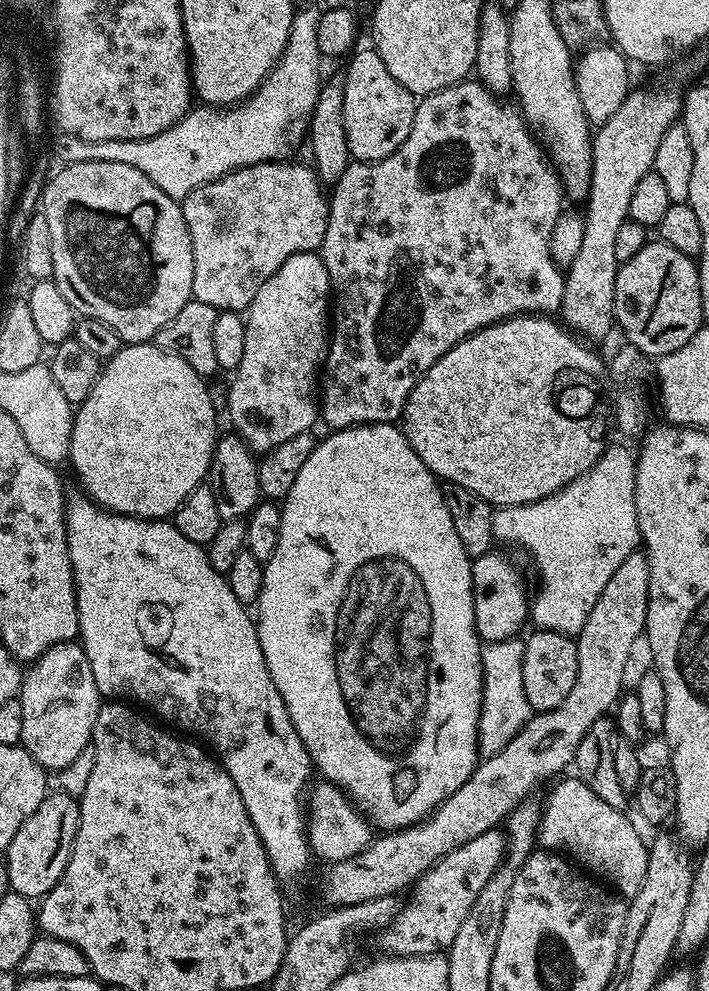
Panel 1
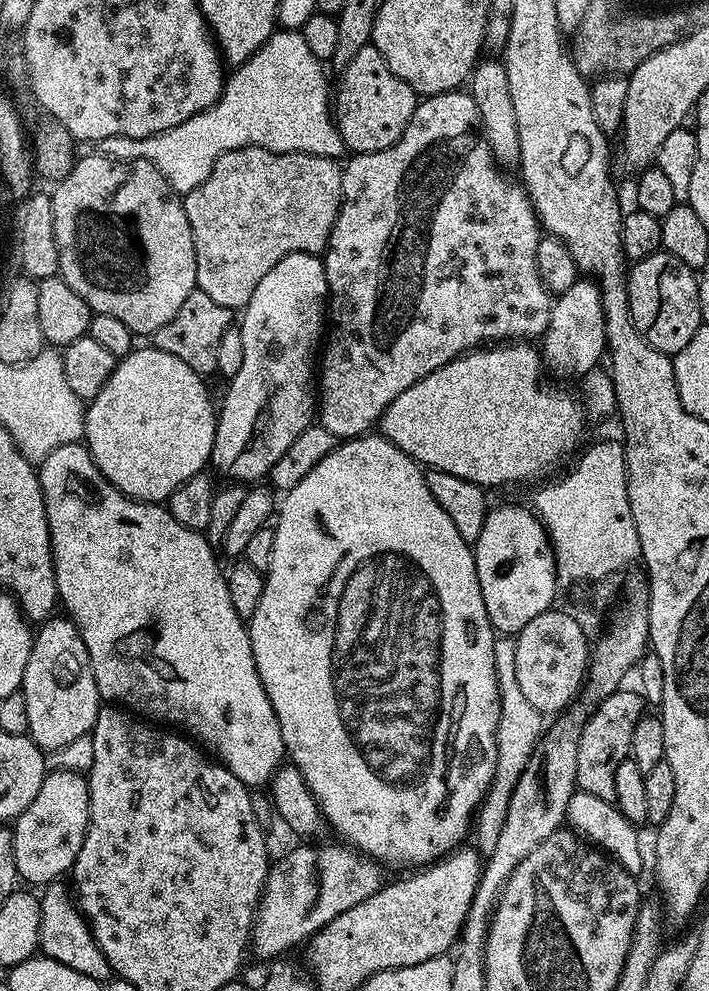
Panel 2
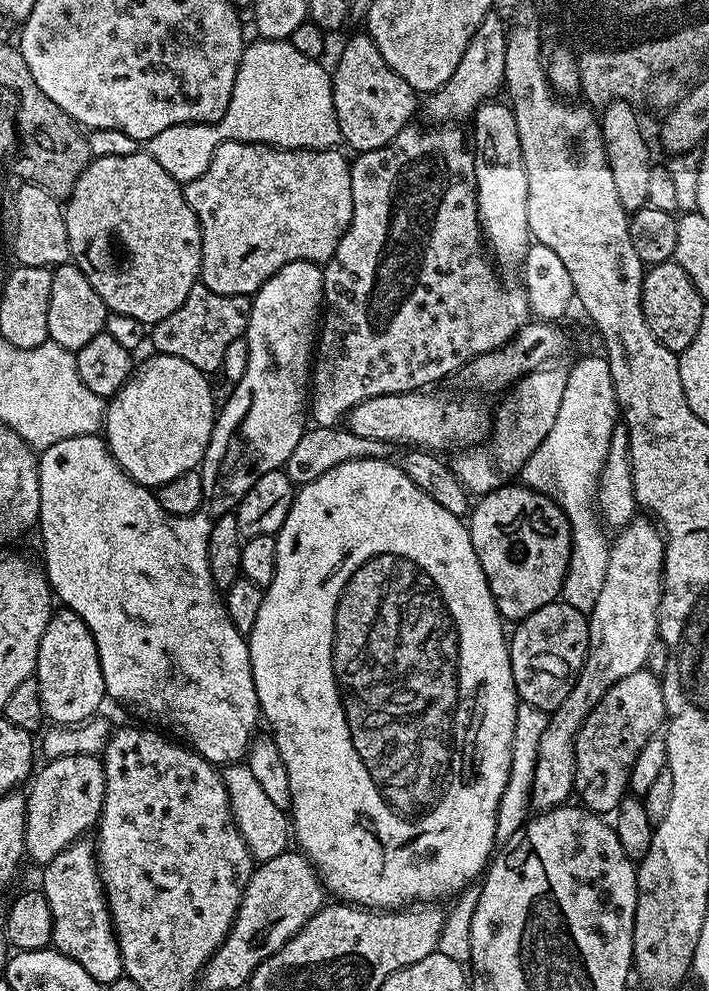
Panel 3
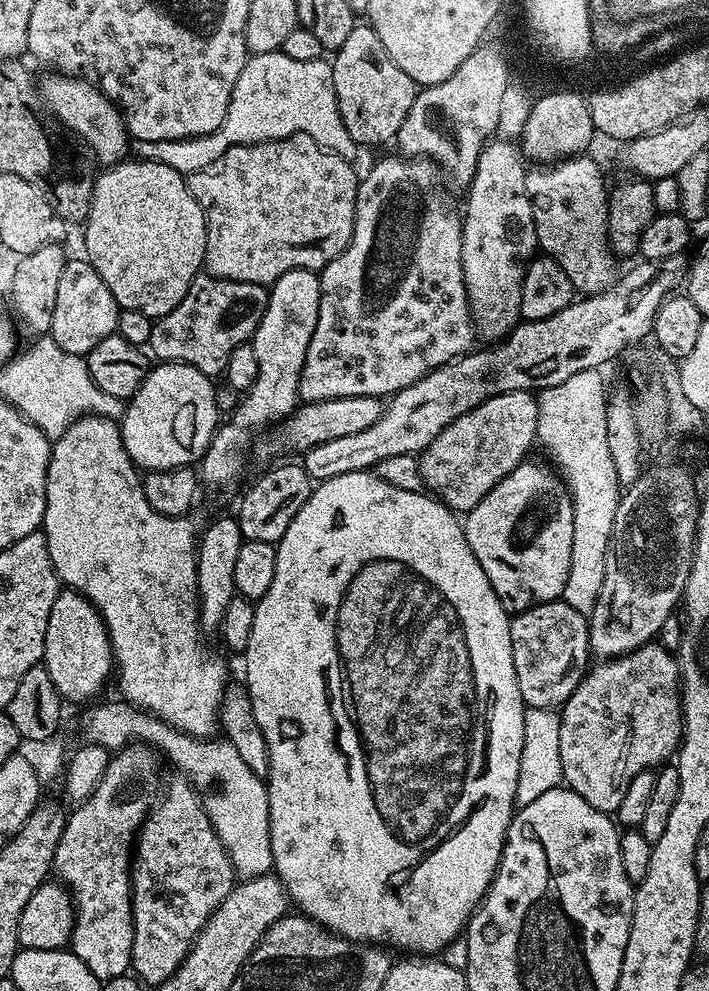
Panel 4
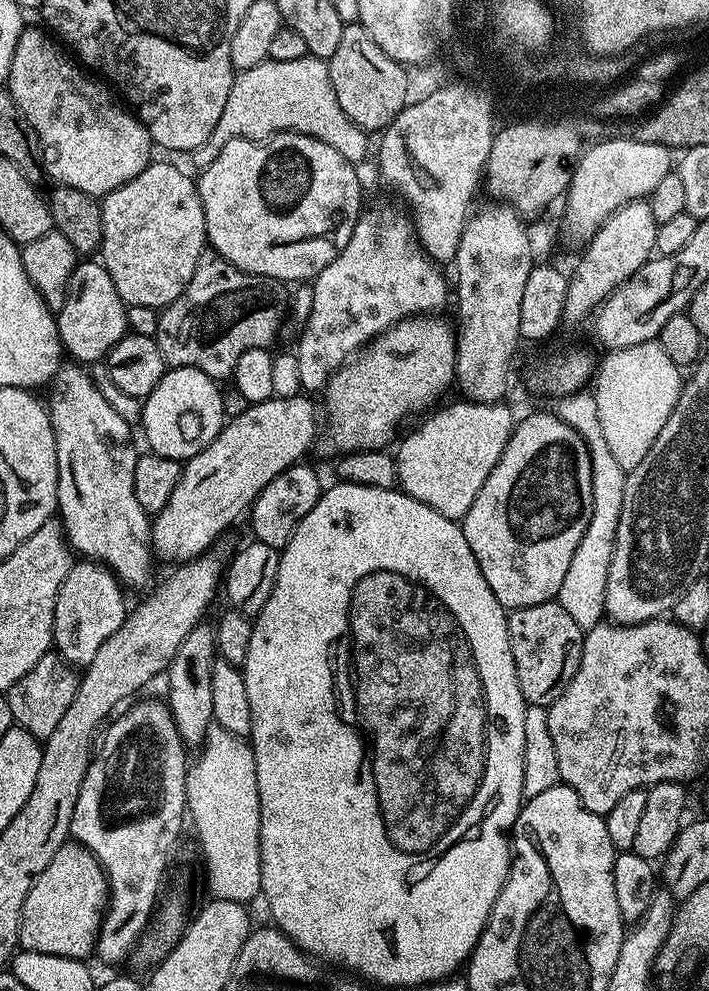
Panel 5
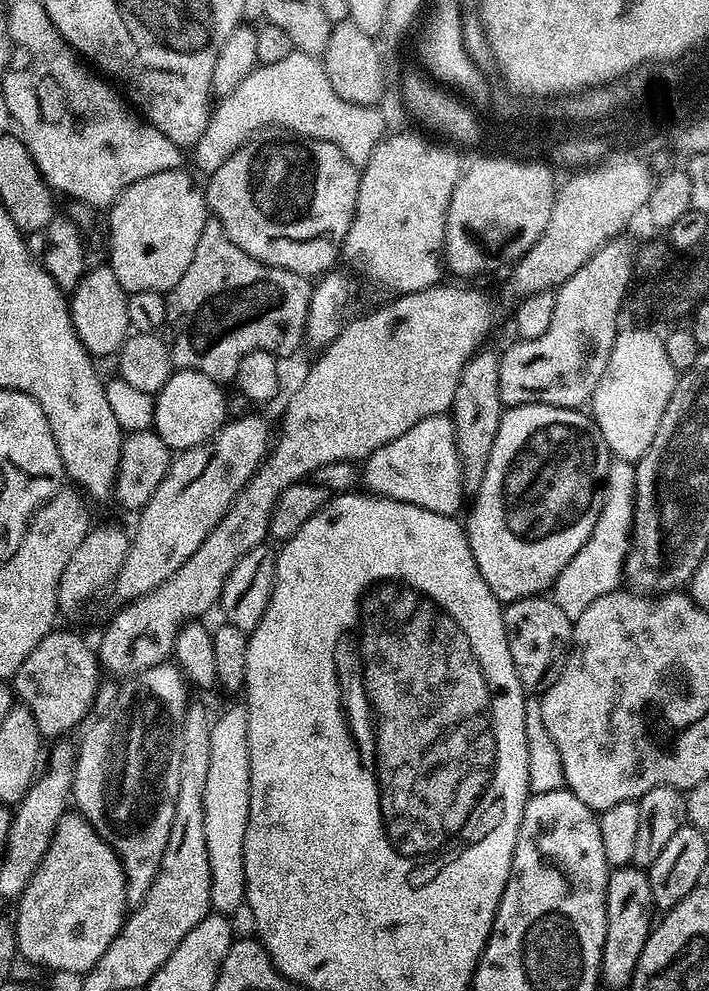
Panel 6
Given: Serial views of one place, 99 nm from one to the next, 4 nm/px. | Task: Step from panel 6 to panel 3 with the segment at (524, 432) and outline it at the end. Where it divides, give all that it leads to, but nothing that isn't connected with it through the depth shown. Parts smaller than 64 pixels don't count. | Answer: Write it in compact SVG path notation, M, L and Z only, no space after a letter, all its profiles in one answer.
M509 482L475 501L467 526L474 542L474 550L478 554L478 562L482 562L490 594L505 621L525 620L527 616L534 614L534 610L553 603L561 595L568 559L572 553L572 531L566 514L549 496L526 488L523 483Z

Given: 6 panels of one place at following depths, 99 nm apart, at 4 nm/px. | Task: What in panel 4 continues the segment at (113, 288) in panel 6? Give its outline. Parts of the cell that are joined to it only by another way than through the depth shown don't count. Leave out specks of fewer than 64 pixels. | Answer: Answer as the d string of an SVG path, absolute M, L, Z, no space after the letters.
M87 258L79 259L68 259L62 270L62 279L58 281L58 299L54 302L50 339L70 354L87 357L88 352L102 342L102 338L117 331L121 307L92 263Z

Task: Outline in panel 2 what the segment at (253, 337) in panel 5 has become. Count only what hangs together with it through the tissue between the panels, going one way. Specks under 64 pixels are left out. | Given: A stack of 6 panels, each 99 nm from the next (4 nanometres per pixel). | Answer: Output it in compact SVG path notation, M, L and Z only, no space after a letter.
M199 290L186 294L186 302L178 306L178 314L166 322L156 332L151 333L150 340L155 348L166 354L174 354L181 362L186 362L190 370L194 370L201 378L213 375L218 366L218 342L222 342L222 334L226 334L228 328L233 327L233 309L226 306L218 306L210 294Z

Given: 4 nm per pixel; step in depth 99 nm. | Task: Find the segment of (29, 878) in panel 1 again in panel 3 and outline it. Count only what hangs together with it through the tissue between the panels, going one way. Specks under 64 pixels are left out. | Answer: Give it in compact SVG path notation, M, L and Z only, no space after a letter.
M70 754L66 758L48 760L45 765L41 772L39 769L31 777L30 785L32 784L32 789L27 789L26 792L28 813L26 814L24 850L27 859L29 861L32 859L37 866L49 864L54 858L58 858L58 854L62 854L62 850L66 850L76 840L91 833L97 827L100 811L104 805L104 795L106 794L104 761L100 756Z

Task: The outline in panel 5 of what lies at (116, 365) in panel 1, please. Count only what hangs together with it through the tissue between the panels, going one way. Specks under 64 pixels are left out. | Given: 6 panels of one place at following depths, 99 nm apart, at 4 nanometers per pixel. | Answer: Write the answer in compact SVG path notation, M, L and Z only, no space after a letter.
M169 367L158 386L142 400L142 429L148 439L147 447L159 456L183 462L210 446L226 423L220 388L221 385L202 374L202 370Z

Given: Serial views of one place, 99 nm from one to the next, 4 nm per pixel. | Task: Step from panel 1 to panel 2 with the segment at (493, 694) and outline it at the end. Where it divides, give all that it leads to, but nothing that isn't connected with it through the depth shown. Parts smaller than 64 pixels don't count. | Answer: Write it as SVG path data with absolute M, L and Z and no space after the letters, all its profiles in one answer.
M504 634L494 642L494 664L500 691L500 713L498 714L498 730L496 731L496 776L492 786L484 796L484 802L478 809L474 820L474 847L481 857L494 854L494 846L501 837L506 812L510 810L510 796L514 794L514 786L518 786L518 778L522 778L522 770L526 770L526 762L530 762L530 754L534 754L536 743L540 741L546 727L545 717L530 701L522 695L518 686L518 674L514 674L515 639Z

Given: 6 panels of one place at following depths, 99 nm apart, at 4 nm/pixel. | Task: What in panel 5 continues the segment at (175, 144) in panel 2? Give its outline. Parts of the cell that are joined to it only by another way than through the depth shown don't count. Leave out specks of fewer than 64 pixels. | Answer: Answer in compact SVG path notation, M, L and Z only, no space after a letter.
M308 56L289 64L266 59L252 69L241 71L232 81L226 110L222 110L214 134L191 153L190 160L196 163L197 169L204 168L218 158L228 140L263 140L265 136L275 136L278 130L305 132L307 136L334 146L344 158L355 164L362 163L368 150L367 133L338 106L327 63Z

